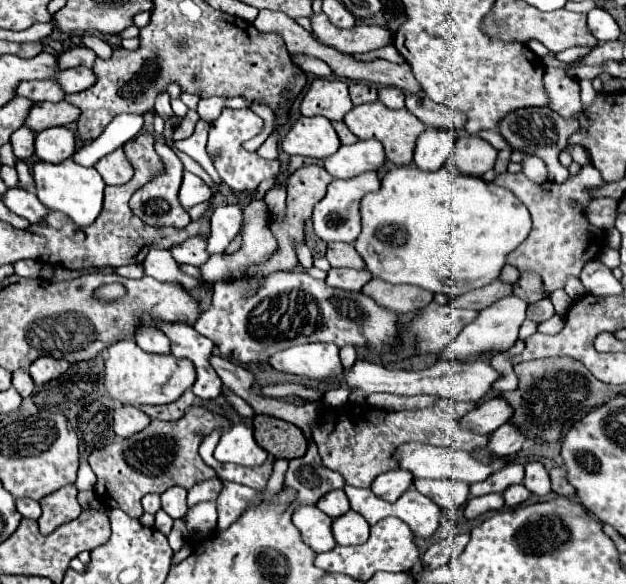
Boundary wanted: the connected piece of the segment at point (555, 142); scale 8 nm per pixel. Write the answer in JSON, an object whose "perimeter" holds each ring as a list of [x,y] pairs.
{"perimeter":[[[522,108],[516,112],[510,112],[500,122],[500,134],[518,150],[524,150],[528,154],[534,154],[542,158],[548,166],[548,176],[552,182],[564,182],[568,178],[568,170],[560,164],[558,154],[566,148],[570,134],[578,130],[578,118],[562,118],[558,112],[548,108]]]}

